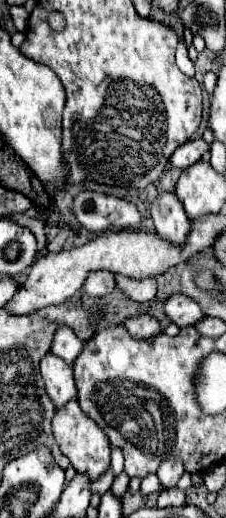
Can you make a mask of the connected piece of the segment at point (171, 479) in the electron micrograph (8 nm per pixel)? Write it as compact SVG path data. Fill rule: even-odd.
M163 461L157 469L157 477L163 487L177 487L177 481L181 475L183 475L181 461Z

